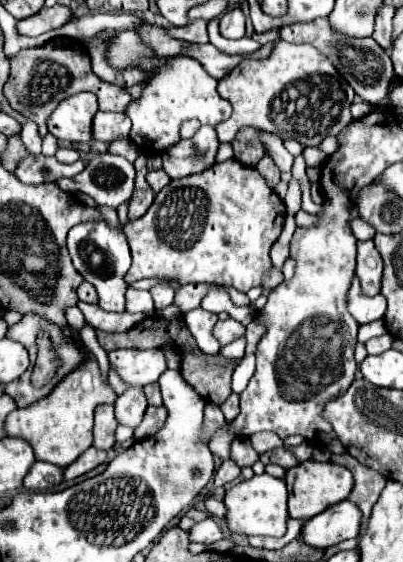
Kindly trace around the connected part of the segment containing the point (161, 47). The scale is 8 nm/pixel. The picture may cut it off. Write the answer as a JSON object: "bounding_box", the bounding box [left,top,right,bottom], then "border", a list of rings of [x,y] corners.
{"bounding_box":[136,23,184,61],"border":[[[146,23],[144,27],[138,27],[136,31],[138,31],[142,43],[152,48],[160,61],[169,59],[172,55],[178,55],[180,49],[182,49],[182,45],[184,45],[184,41],[168,37],[162,27],[156,27],[156,25],[150,25],[150,23]]]}

